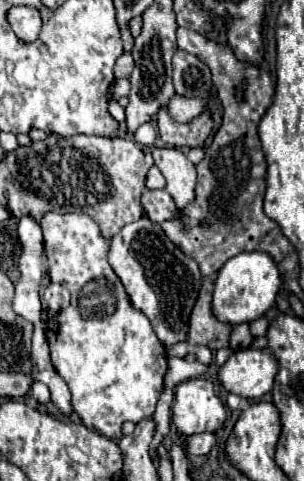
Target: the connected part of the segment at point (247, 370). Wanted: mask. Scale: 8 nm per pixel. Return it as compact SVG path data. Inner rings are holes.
M240 349L220 367L224 389L248 399L266 395L276 375L278 361L270 349Z

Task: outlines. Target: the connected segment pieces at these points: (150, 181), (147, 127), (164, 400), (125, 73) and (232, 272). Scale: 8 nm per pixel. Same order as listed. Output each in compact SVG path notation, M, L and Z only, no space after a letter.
M152 167L148 171L148 175L146 175L146 187L150 187L150 189L164 189L166 187L164 177L162 177L162 173L156 167Z
M144 123L136 129L134 133L134 141L140 143L140 145L146 145L146 147L152 147L154 141L156 141L156 129L152 123Z
M164 389L162 395L160 395L160 399L158 399L158 405L156 405L156 413L154 413L156 435L154 435L154 441L150 445L152 459L156 459L156 447L158 447L158 443L170 431L170 405L172 405L172 399L174 399L174 391L172 389Z
M124 53L120 57L120 61L116 61L116 69L114 69L114 75L116 77L130 77L134 69L134 59L132 59L132 53Z
M250 251L240 253L226 261L224 269L220 269L216 285L214 285L214 299L212 307L220 321L238 325L238 323L252 323L254 319L264 317L276 305L276 297L282 291L282 275L278 271L278 263L264 251Z

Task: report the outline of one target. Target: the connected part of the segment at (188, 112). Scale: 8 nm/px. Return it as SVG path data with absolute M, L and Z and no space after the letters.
M174 95L170 105L168 105L168 113L172 115L172 119L184 123L184 121L190 121L192 117L198 117L206 107L206 101L202 99L188 99L188 97L180 97L180 95Z

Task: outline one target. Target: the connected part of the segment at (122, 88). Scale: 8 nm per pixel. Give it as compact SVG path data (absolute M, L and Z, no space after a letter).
M128 78L115 79L110 86L110 94L112 99L117 101L125 96L128 96L130 92L130 81Z

